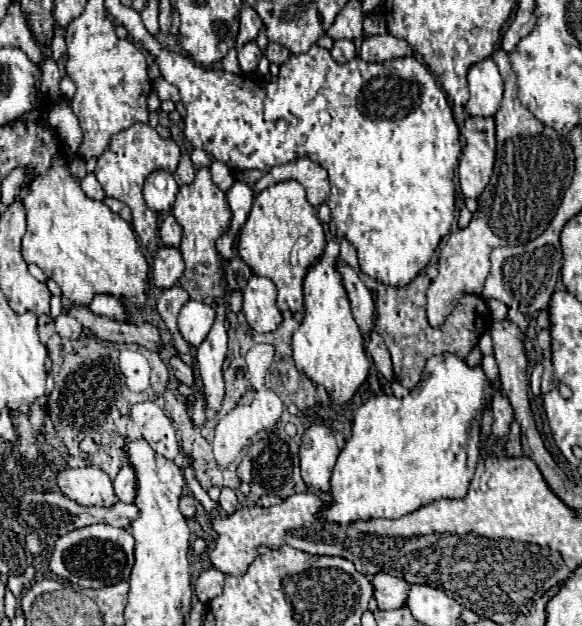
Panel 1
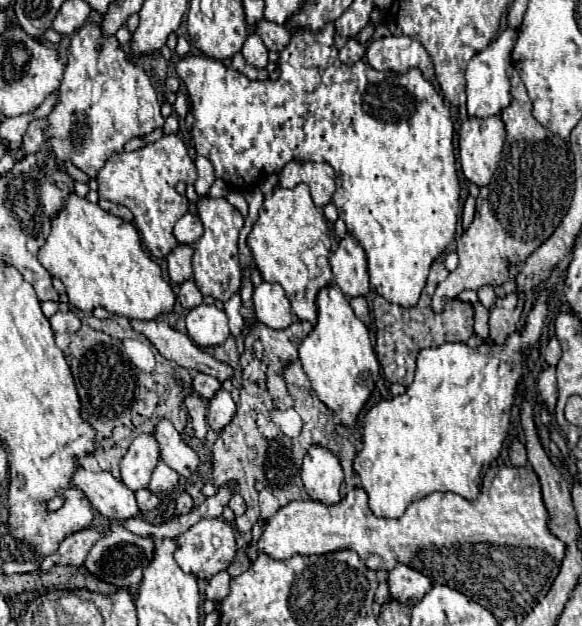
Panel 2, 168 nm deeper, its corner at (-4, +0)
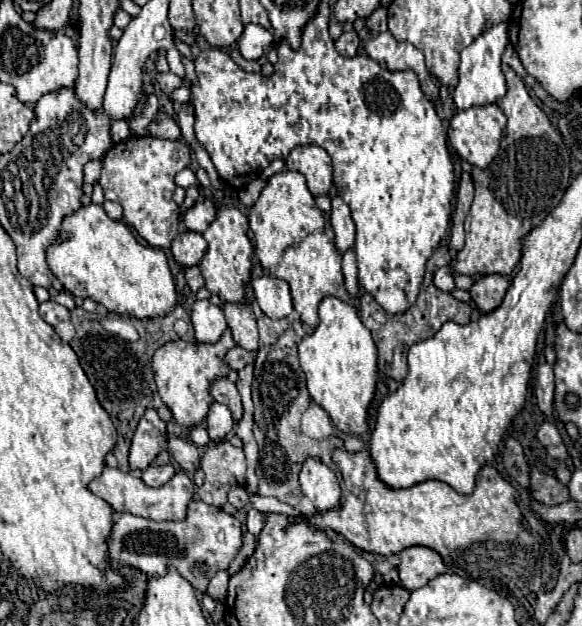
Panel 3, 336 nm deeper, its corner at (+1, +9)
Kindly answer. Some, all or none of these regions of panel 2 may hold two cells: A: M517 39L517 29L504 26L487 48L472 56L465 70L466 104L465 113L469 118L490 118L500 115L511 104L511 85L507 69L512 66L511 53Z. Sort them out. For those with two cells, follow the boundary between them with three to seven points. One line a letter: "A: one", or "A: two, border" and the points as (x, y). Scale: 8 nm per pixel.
A: one

